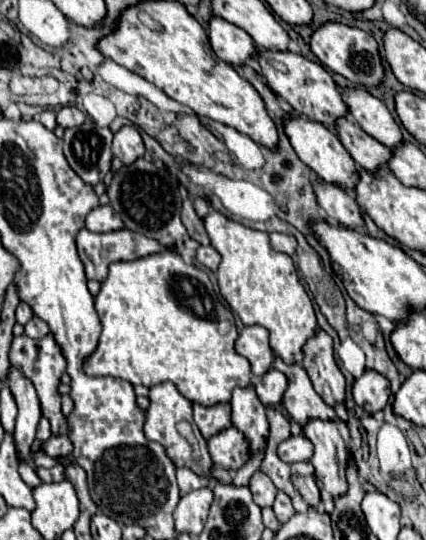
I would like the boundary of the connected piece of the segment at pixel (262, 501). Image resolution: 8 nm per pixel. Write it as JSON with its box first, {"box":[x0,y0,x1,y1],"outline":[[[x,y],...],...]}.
{"box":[249,470,277,508],"outline":[[[257,470],[257,472],[253,474],[251,482],[249,482],[249,488],[251,488],[251,492],[253,492],[255,504],[259,504],[261,508],[273,504],[273,498],[275,498],[275,494],[277,494],[277,488],[275,488],[275,484],[271,482],[271,478],[269,478],[265,472]]]}

